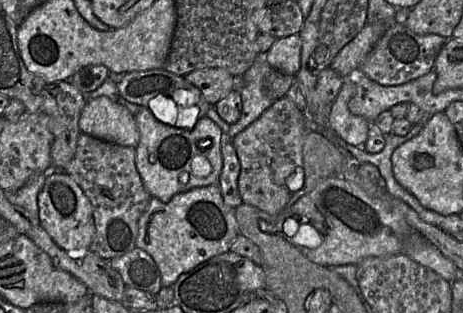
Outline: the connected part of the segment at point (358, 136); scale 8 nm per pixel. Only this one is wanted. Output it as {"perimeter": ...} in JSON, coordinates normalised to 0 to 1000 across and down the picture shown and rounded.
{"perimeter":[[[743,249],[715,348],[708,409],[747,457],[784,473],[803,396],[790,377],[756,358],[752,332],[767,294],[769,272]]]}

